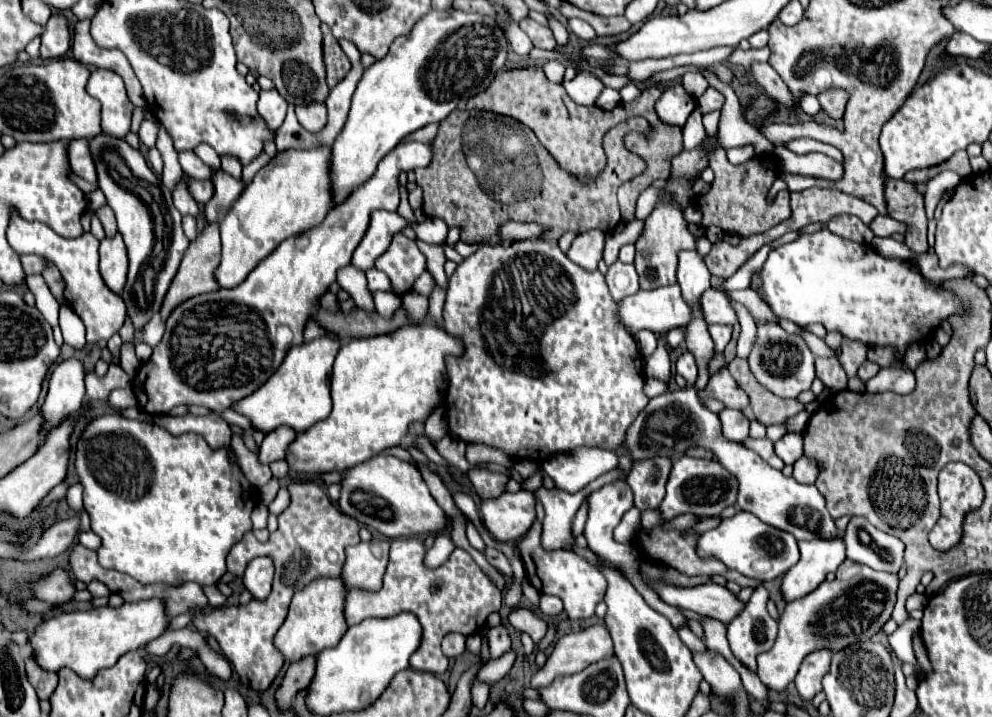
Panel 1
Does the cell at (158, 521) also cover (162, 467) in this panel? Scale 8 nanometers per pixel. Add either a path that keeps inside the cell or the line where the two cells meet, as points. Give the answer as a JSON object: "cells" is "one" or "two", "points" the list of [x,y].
{"cells":"one","points":[[157,520],[156,504]]}

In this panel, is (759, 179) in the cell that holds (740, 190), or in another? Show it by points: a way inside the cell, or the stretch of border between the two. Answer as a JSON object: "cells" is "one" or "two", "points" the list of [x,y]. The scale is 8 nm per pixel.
{"cells":"one","points":[[749,182]]}

